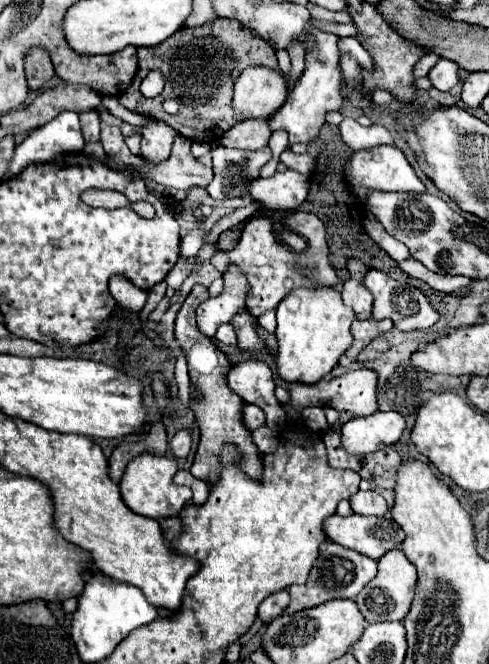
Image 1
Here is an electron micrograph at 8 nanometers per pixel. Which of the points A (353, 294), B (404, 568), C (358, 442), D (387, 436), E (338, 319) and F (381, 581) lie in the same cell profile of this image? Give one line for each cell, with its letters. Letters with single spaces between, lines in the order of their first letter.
A
B F
C D
E

